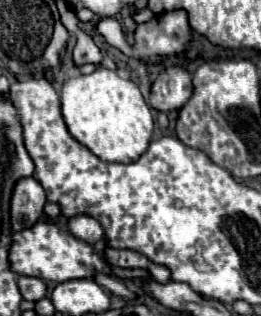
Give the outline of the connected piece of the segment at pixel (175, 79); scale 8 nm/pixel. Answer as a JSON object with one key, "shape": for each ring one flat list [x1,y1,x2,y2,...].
{"shape":[[184,66,166,68,152,84,150,106,158,112,180,110,192,96,192,76]]}

